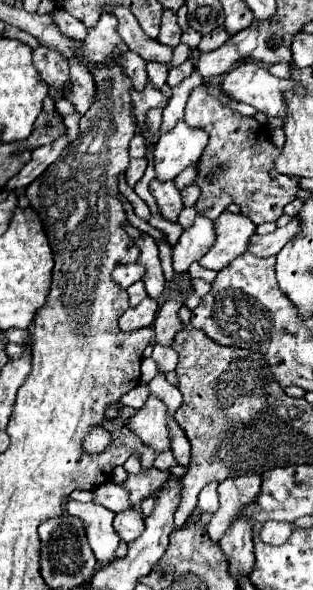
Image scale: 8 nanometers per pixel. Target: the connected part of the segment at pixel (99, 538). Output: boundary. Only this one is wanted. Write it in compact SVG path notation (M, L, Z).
M67 502L67 512L79 516L85 522L87 528L87 540L97 556L99 564L109 564L115 560L115 550L119 546L119 536L113 528L113 512L107 508L101 508L93 502Z

